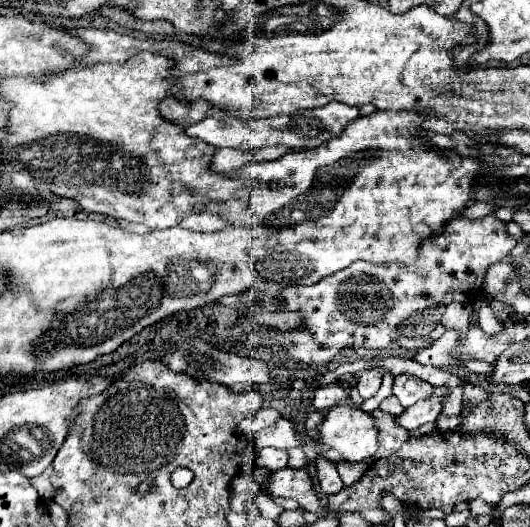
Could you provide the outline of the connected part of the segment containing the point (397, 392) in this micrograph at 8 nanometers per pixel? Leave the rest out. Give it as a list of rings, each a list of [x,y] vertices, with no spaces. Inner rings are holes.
[[[402,374],[394,378],[394,396],[400,400],[402,406],[412,406],[422,398],[430,398],[432,394],[434,386],[412,374]]]

